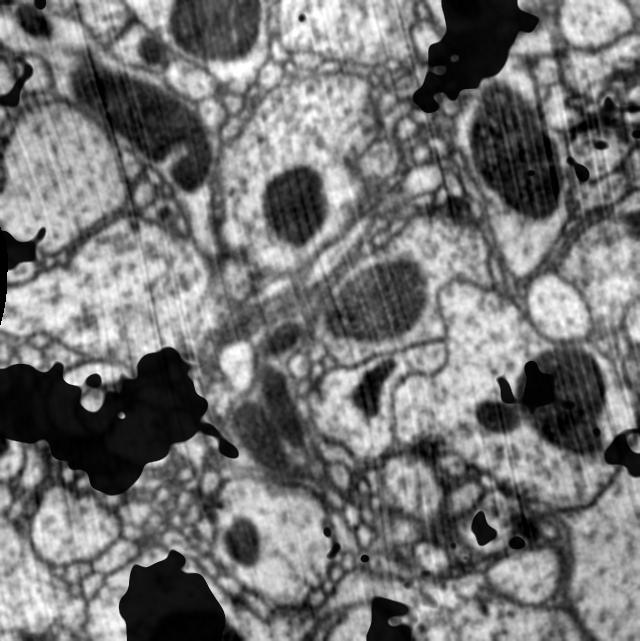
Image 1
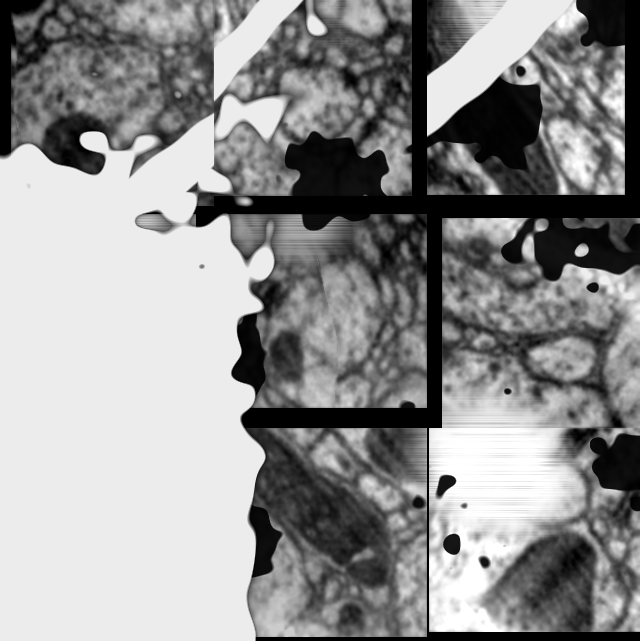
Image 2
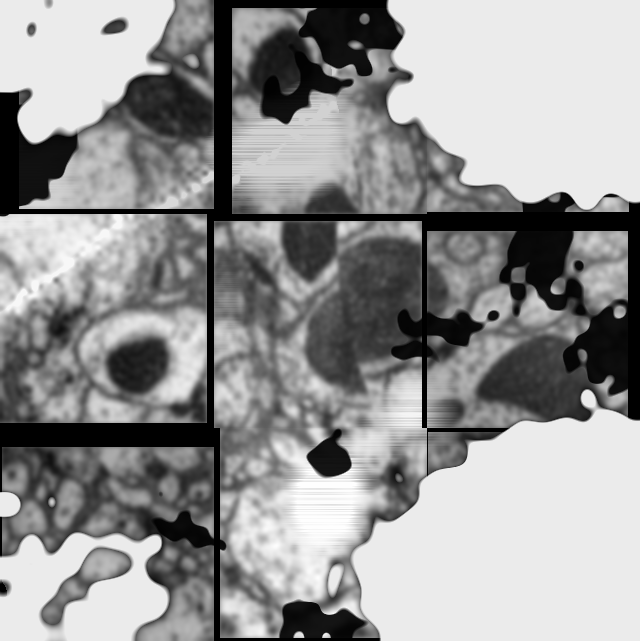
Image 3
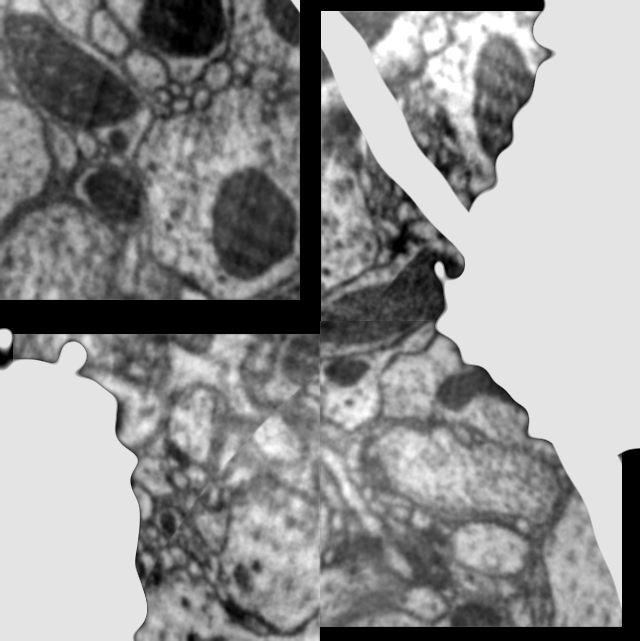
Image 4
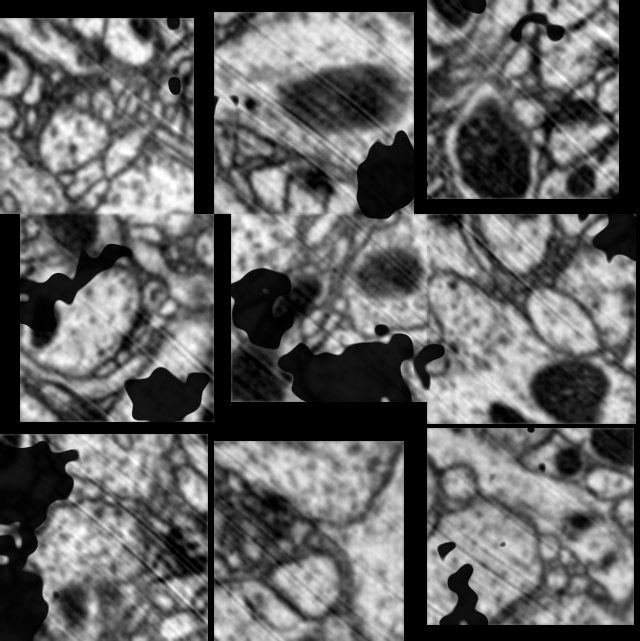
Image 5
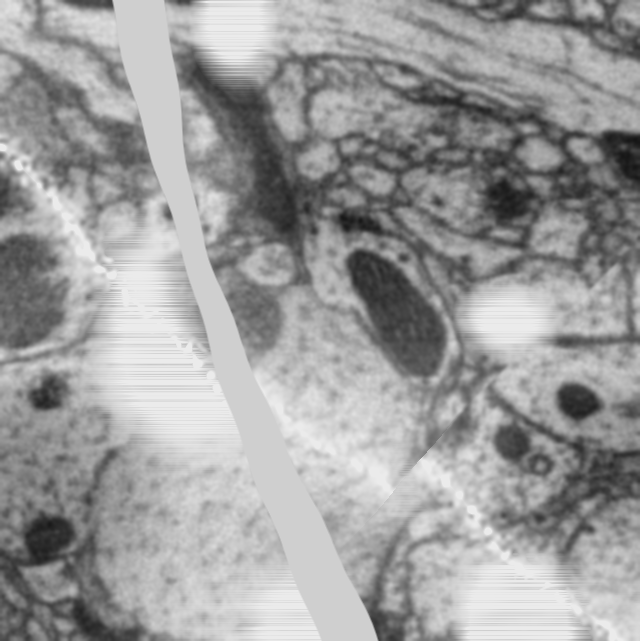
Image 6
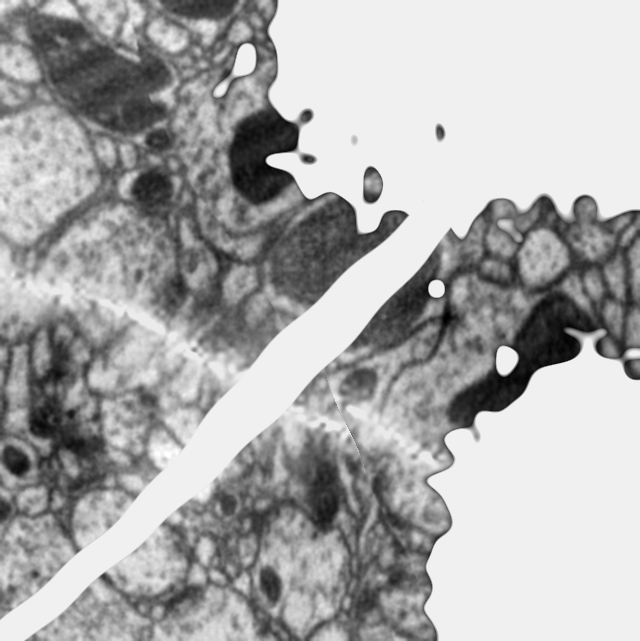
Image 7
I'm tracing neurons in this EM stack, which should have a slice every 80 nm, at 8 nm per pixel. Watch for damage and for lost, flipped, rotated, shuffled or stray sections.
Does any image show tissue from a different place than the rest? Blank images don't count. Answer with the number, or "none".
6

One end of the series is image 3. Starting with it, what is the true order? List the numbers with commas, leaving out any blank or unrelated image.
3, 4, 7, 2, 1, 5

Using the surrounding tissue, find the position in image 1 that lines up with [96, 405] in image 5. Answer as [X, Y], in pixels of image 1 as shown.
[302, 634]

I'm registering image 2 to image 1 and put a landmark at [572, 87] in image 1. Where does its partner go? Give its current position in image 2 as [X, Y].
[533, 64]

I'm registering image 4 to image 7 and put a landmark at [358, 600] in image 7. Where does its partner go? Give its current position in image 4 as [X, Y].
[344, 553]

